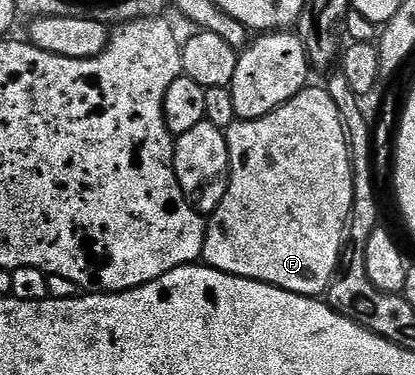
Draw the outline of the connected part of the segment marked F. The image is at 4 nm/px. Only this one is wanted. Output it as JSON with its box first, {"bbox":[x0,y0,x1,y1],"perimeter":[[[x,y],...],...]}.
{"bbox":[202,85,354,298],"perimeter":[[[323,85],[301,88],[293,98],[287,99],[276,109],[261,118],[236,120],[226,130],[228,140],[228,172],[226,185],[211,211],[204,227],[204,253],[202,262],[212,266],[218,272],[226,272],[230,276],[238,276],[255,282],[265,282],[271,286],[282,288],[286,292],[301,294],[307,298],[323,295],[332,283],[346,245],[346,231],[352,217],[352,201],[354,200],[354,180],[352,179],[352,156],[348,149],[348,138],[344,131],[343,120],[338,112],[338,105],[330,98]]]}

